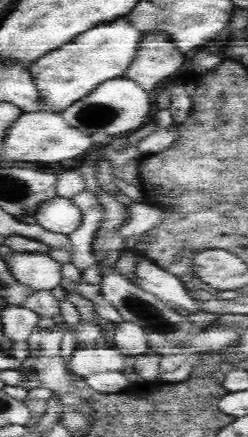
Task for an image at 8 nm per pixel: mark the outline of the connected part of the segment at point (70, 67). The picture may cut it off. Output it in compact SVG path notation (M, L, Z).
M122 18L116 22L90 28L88 32L76 36L76 40L60 46L58 50L44 54L40 60L36 60L30 66L32 80L38 86L36 90L40 92L42 98L40 106L44 106L44 110L50 112L66 110L74 102L88 96L102 82L108 82L110 78L122 78L122 74L126 74L130 62L138 52L140 38L142 32Z

